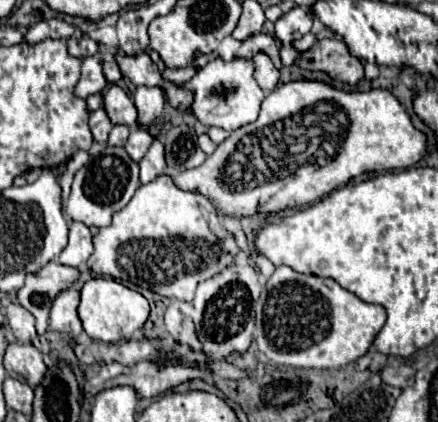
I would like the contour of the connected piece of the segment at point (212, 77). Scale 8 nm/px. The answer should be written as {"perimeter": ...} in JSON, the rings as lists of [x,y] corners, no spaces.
{"perimeter":[[[222,56],[214,58],[206,66],[198,68],[196,74],[184,84],[186,90],[192,92],[190,112],[206,126],[218,126],[228,132],[250,124],[260,114],[260,104],[264,100],[264,90],[258,86],[254,78],[254,60],[252,58],[232,58],[224,60]]]}

